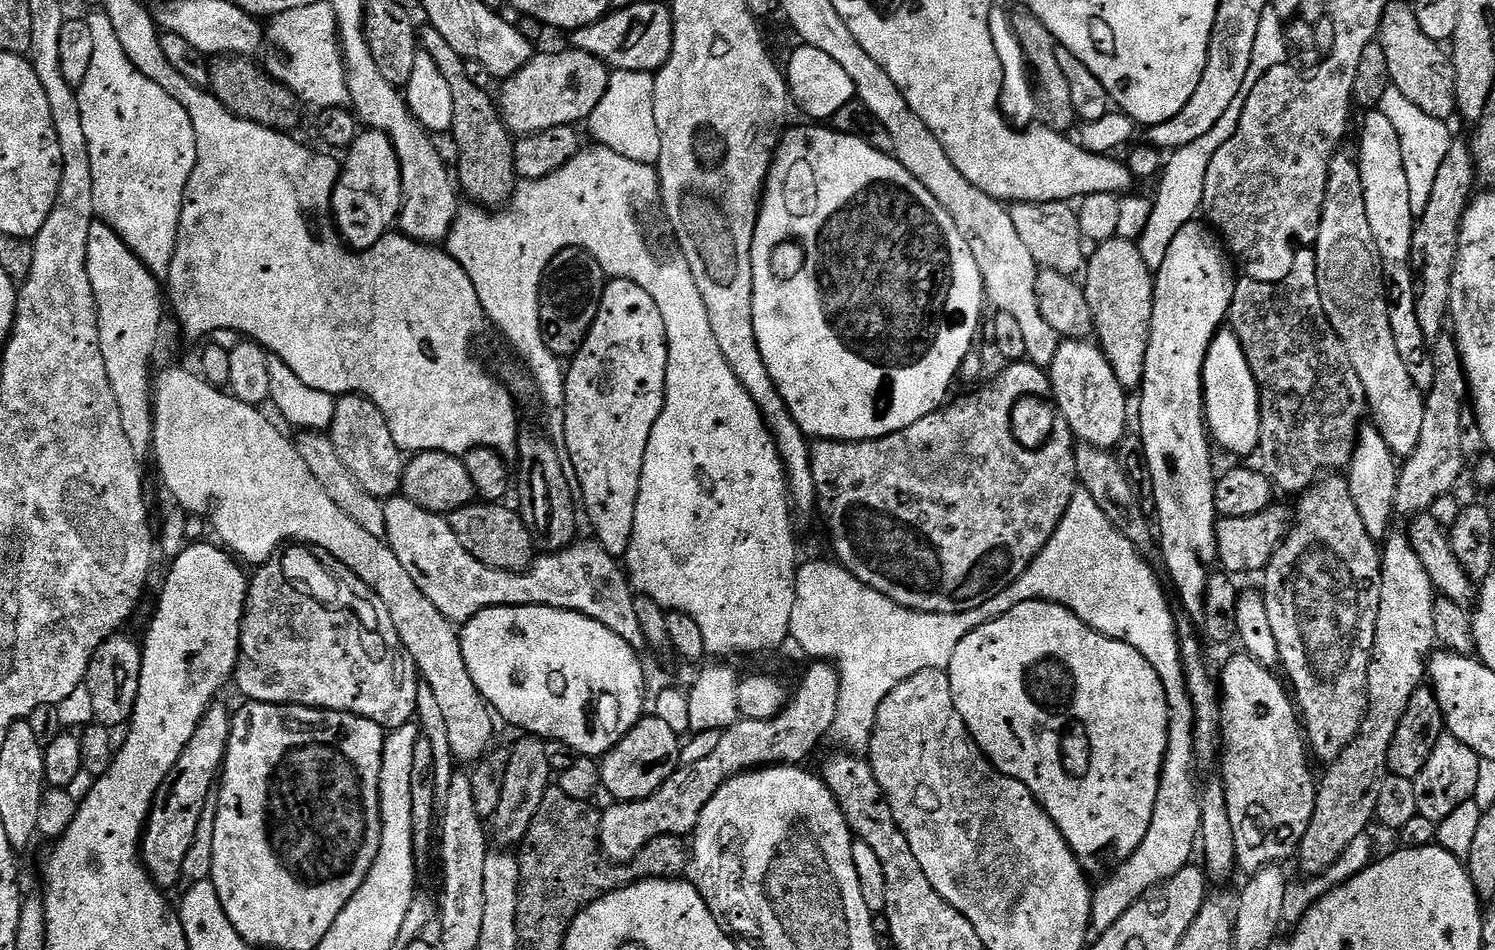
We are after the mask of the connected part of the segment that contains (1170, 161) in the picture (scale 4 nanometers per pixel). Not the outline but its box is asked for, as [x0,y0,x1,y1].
[1138,110,1239,270]

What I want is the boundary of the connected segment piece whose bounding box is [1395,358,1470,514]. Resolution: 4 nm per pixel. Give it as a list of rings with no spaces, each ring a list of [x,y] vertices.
[[[1452,358],[1445,364],[1436,364],[1434,386],[1424,398],[1424,417],[1422,418],[1422,438],[1419,451],[1428,456],[1413,454],[1403,461],[1396,482],[1395,511],[1424,514],[1431,509],[1438,498],[1449,495],[1464,472],[1465,457],[1461,455],[1462,414],[1469,399],[1468,379],[1464,377],[1464,365]]]

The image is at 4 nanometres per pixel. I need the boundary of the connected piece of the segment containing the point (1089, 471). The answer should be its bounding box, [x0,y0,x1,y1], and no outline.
[1076,444,1154,554]

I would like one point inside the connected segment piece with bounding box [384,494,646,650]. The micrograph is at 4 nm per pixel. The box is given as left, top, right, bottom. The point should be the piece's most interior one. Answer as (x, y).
(584, 578)

